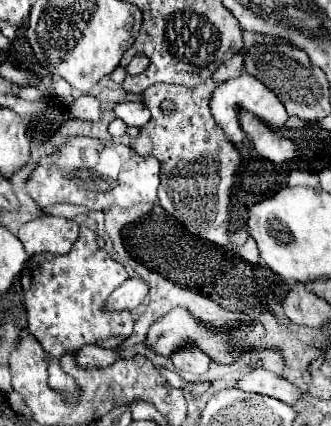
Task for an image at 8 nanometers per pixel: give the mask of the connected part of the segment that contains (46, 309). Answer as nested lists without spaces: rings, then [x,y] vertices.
[[[81,228],[77,242],[65,256],[37,254],[31,256],[21,274],[21,286],[25,292],[25,310],[29,332],[51,354],[49,386],[65,396],[67,406],[77,406],[81,392],[79,384],[59,365],[63,350],[79,350],[85,344],[97,344],[101,348],[117,348],[134,328],[131,312],[107,312],[103,308],[107,296],[129,278],[127,270],[107,254],[91,228]]]

